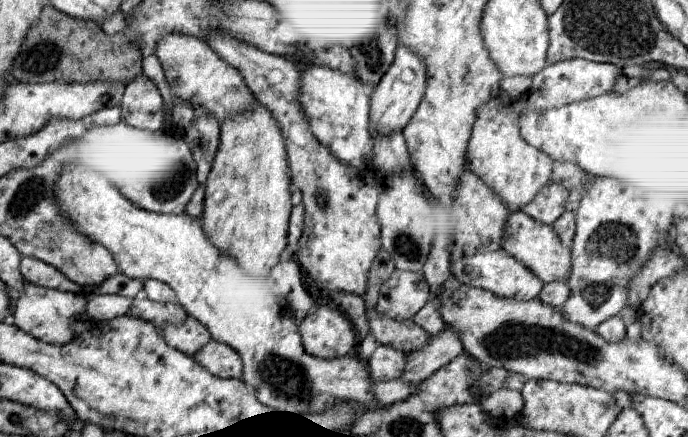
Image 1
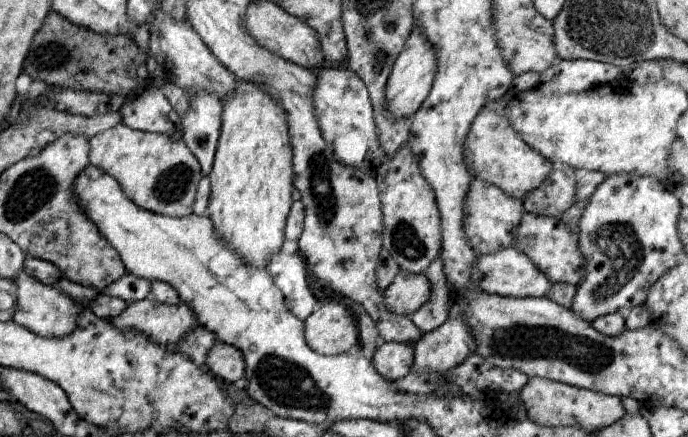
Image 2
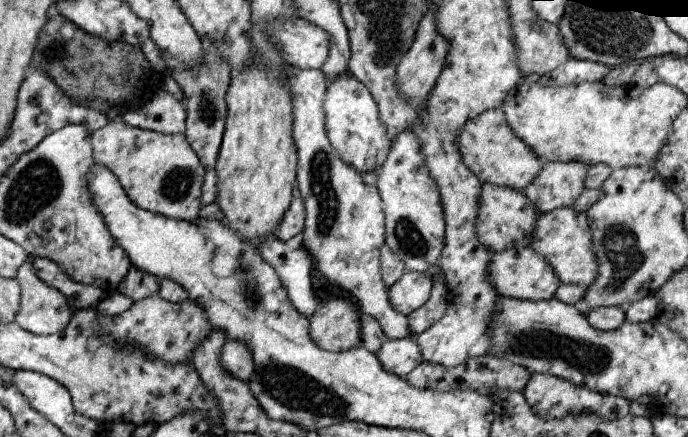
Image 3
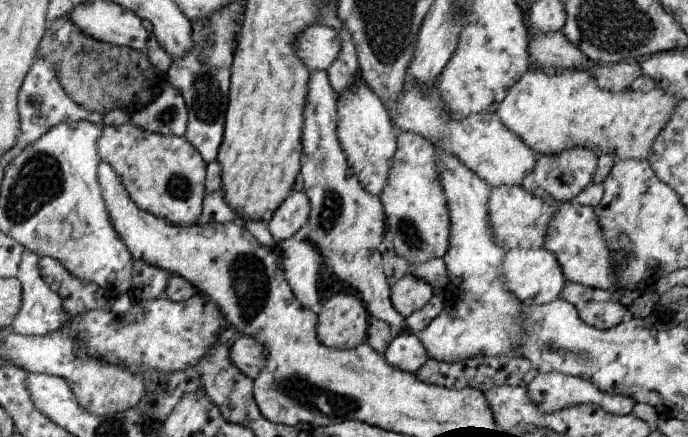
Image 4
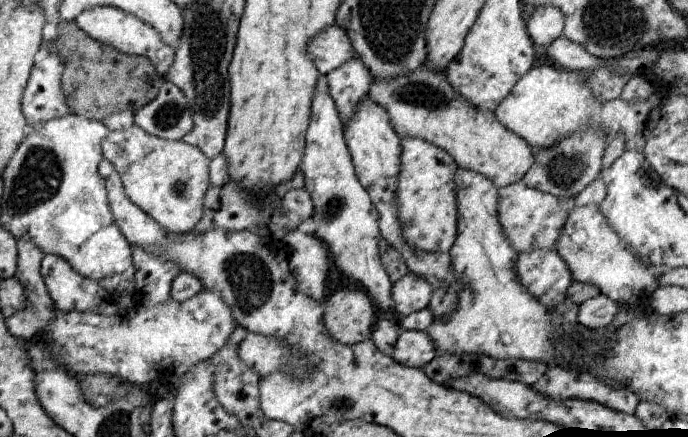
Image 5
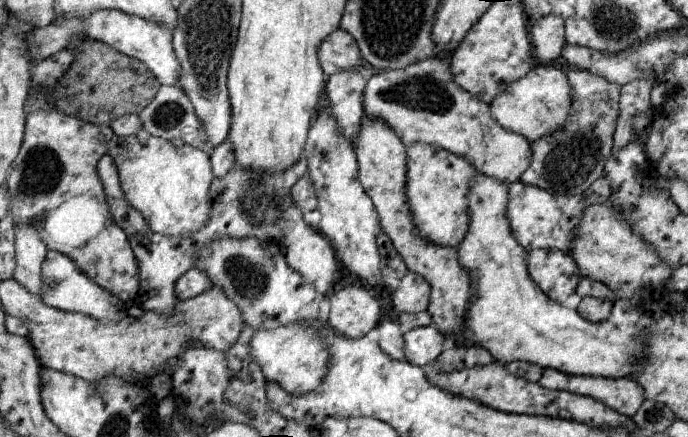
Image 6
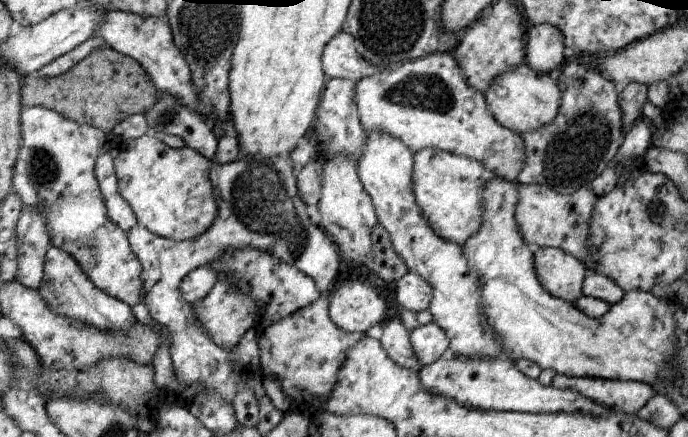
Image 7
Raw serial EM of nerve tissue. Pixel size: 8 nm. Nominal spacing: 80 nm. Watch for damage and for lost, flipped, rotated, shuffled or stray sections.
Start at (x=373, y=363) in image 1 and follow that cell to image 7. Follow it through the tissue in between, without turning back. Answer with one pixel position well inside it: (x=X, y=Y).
(x=429, y=343)

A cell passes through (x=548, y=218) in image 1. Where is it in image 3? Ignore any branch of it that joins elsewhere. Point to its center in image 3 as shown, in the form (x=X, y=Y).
(x=560, y=185)

